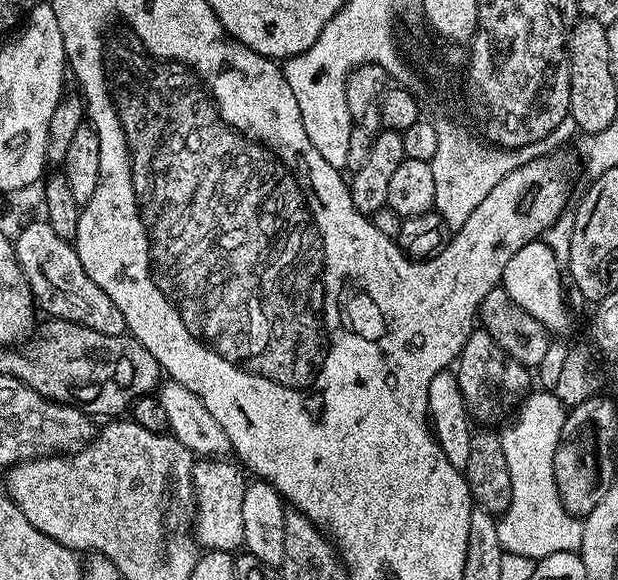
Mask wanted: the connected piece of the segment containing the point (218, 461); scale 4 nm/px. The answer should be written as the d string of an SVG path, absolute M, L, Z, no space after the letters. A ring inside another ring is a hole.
M198 457L193 463L193 495L197 501L197 513L193 520L192 533L195 535L198 547L205 550L227 550L237 552L244 547L243 536L243 496L247 485L247 474L236 461L228 462L228 457L207 458Z

